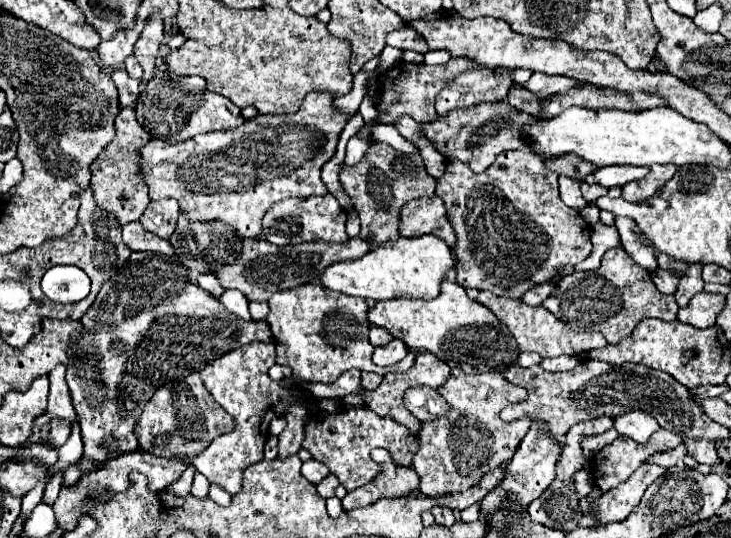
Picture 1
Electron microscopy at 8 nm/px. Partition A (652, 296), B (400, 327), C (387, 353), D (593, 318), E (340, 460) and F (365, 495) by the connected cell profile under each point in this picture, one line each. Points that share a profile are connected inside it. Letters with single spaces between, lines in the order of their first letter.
A D
B
C
E
F

